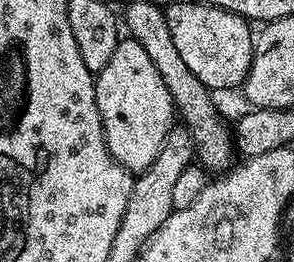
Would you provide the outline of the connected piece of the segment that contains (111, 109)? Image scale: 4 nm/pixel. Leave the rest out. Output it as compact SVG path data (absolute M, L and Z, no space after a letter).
M119 40L108 67L96 74L94 90L108 151L131 174L143 173L160 155L160 147L176 121L174 100L168 87L164 87L164 79L160 79L160 71L148 59L148 51L135 41Z

